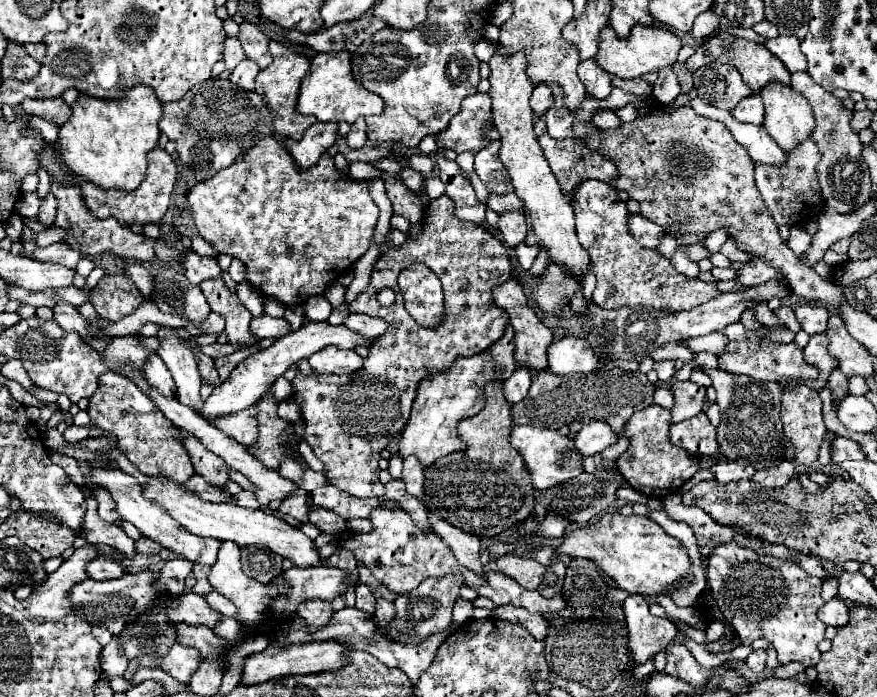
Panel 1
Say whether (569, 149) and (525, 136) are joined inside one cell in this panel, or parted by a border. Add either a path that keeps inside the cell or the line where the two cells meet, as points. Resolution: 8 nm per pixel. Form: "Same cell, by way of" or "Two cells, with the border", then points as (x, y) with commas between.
Two cells, with the border (535, 118), (534, 129), (538, 134), (539, 144), (543, 148), (547, 162), (549, 162), (549, 166), (560, 188)

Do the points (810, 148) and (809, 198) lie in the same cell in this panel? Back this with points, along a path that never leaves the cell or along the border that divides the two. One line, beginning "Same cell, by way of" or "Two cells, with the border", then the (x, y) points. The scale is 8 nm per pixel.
Same cell, by way of (807, 173)

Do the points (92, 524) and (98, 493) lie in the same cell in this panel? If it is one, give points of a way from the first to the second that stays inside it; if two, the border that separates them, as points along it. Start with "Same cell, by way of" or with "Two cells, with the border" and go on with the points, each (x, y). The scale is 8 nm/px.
Two cells, with the border (88, 487), (92, 492), (92, 497), (98, 502), (97, 514), (99, 518), (114, 525), (119, 524)

